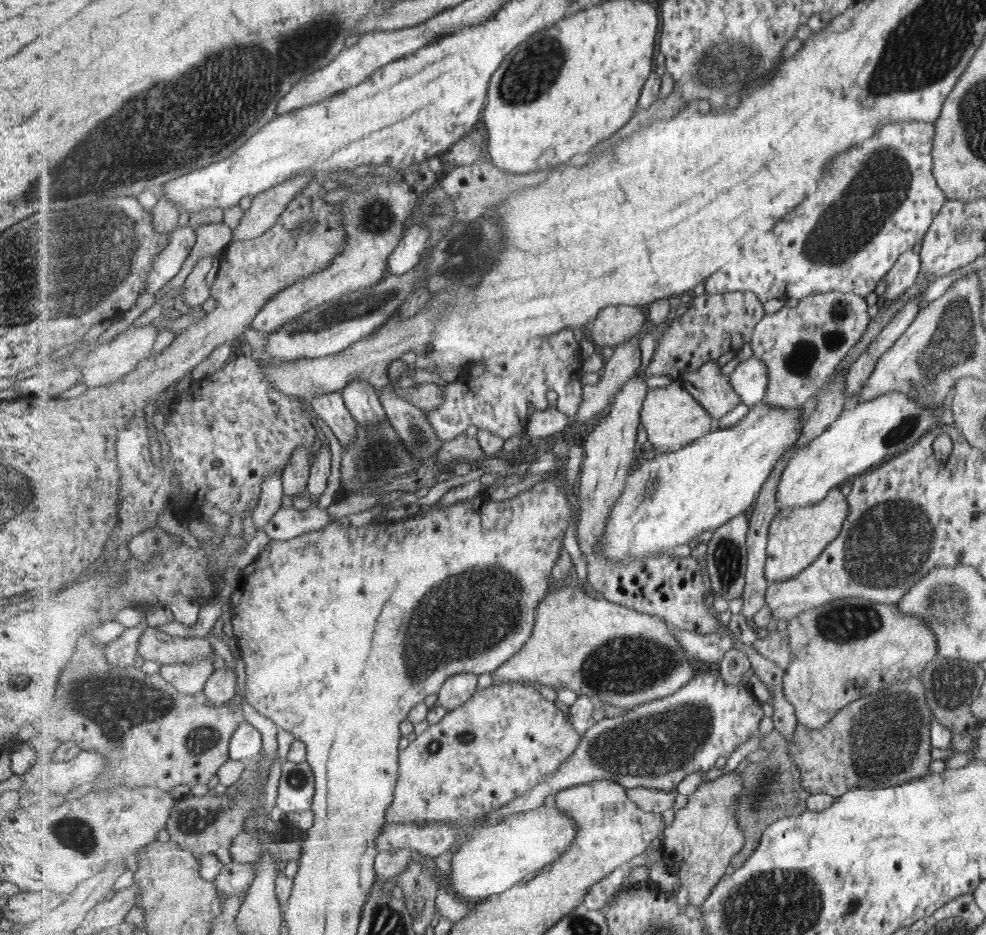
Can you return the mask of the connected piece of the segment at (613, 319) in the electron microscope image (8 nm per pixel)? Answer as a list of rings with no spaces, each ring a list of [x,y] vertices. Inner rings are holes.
[[[611,306],[604,309],[592,324],[592,340],[596,344],[615,349],[619,344],[629,342],[631,338],[643,332],[647,316],[641,307]]]

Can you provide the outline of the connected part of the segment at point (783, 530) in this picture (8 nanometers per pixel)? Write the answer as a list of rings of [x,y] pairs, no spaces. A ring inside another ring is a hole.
[[[838,487],[832,488],[826,499],[807,508],[789,508],[780,511],[770,525],[768,557],[765,576],[769,582],[783,582],[795,578],[810,567],[823,551],[841,534],[849,517],[849,501]]]

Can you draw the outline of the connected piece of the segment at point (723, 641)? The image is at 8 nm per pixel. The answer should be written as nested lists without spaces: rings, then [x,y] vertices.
[[[671,626],[671,632],[679,639],[683,649],[687,652],[689,661],[705,662],[707,668],[719,667],[721,658],[734,648],[734,641],[731,636],[723,632],[713,632],[713,634],[703,634],[701,632],[691,632],[680,630]]]

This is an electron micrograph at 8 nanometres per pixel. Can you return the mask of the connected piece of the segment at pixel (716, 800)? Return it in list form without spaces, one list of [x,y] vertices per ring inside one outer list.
[[[731,771],[704,782],[694,795],[688,796],[685,807],[670,815],[671,825],[663,831],[661,846],[664,861],[681,879],[677,894],[679,904],[702,905],[726,876],[731,860],[742,852],[745,829],[737,821],[737,810],[744,791],[744,777],[740,772]]]

